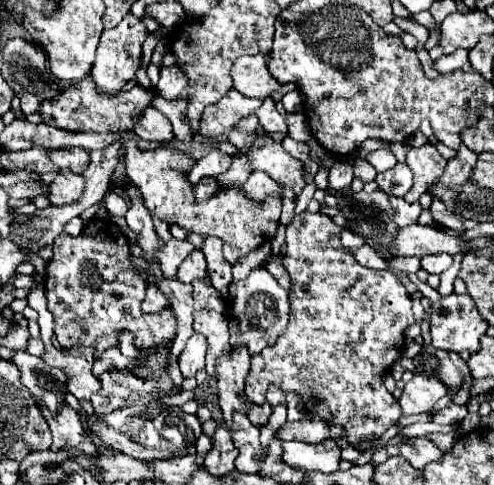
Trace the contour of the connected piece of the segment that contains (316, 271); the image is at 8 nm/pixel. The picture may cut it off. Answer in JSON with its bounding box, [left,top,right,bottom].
[245,212,415,448]

